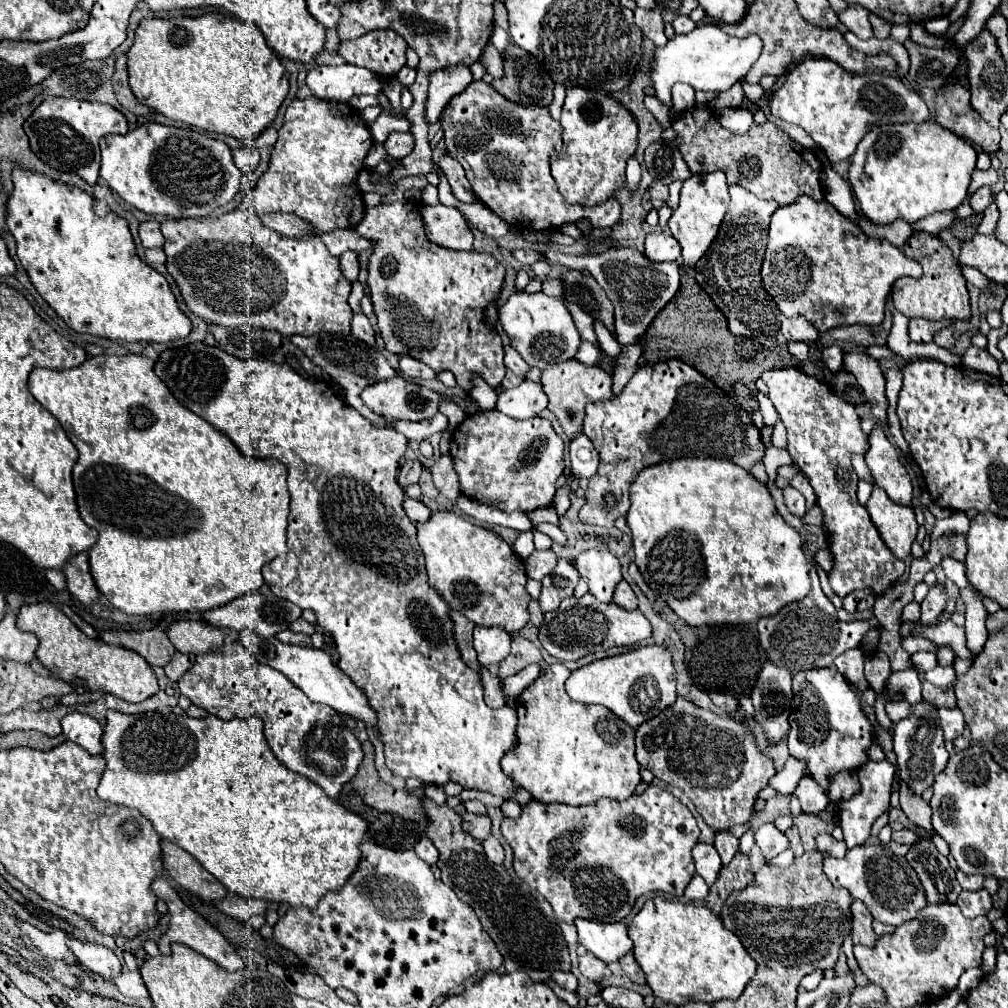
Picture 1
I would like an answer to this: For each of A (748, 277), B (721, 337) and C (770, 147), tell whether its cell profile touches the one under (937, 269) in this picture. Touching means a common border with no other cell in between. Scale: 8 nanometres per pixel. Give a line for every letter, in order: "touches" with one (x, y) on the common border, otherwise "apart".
A: apart
B: apart
C: apart

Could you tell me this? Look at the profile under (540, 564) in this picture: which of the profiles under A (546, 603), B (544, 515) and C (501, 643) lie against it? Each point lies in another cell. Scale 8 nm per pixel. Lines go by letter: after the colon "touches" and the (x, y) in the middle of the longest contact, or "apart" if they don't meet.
A: touches (552, 569)
B: apart
C: apart

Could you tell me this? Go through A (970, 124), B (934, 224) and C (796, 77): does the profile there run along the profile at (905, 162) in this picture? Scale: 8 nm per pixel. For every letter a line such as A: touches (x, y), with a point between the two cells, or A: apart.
A: touches (958, 135)
B: touches (932, 214)
C: touches (886, 124)

